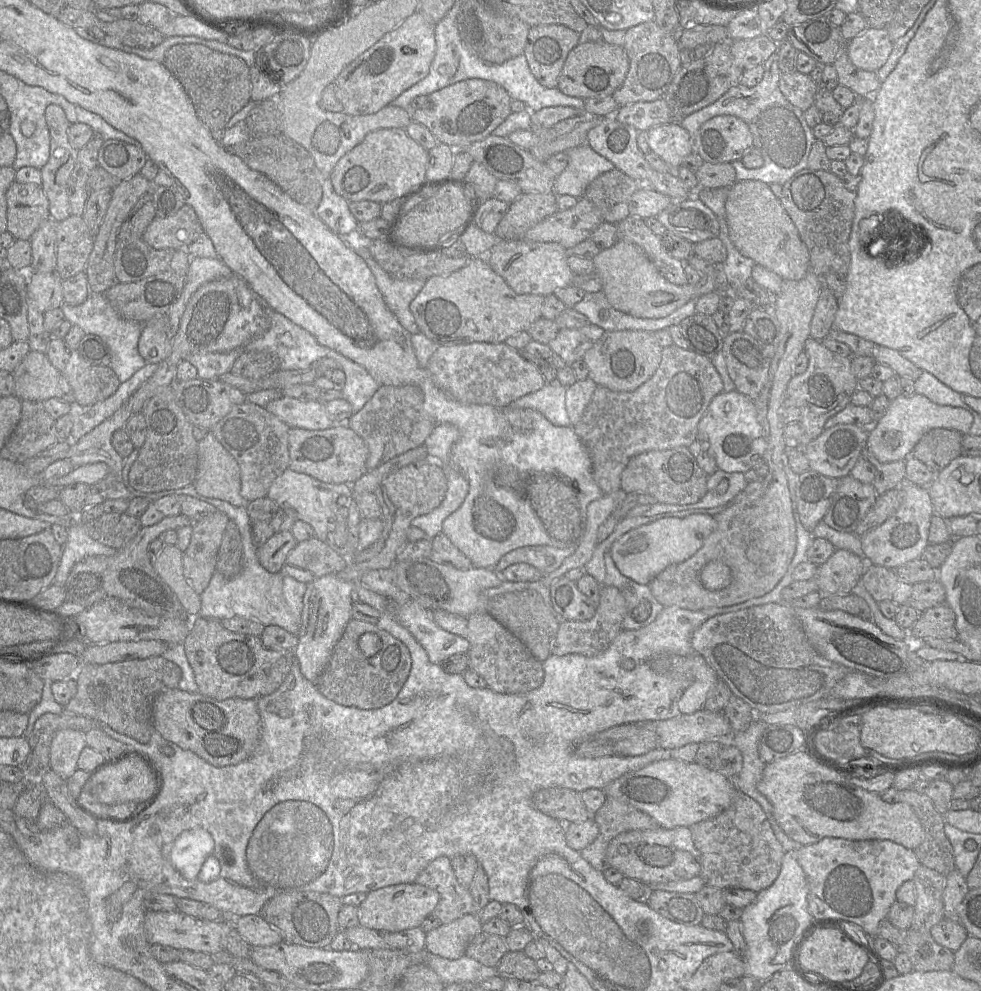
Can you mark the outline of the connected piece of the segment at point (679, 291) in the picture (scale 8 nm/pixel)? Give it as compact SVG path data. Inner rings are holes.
M618 240L593 258L595 273L602 281L602 291L610 305L638 318L658 319L673 313L692 299L719 291L719 277L704 276L697 284L676 285L668 281L644 251L636 244Z

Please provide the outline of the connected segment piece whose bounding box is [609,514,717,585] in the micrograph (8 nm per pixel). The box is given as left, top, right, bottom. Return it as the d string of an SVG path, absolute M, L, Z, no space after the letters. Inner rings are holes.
M693 514L685 518L665 518L635 528L611 545L609 550L620 572L643 585L649 585L668 566L695 555L717 527L712 515Z

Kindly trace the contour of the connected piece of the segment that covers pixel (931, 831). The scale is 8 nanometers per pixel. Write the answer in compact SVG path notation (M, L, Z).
M892 786L881 797L888 803L902 802L910 805L920 819L925 839L914 850L921 865L944 875L956 870L953 846L945 832L945 816L926 794L920 794L914 789L897 790Z

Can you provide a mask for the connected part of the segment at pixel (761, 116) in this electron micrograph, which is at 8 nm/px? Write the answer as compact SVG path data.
M777 50L762 65L764 67L764 75L760 83L756 86L747 87L740 84L731 87L716 102L691 113L683 118L680 123L693 138L694 145L694 136L698 133L701 126L713 117L719 115L733 115L742 119L750 128L753 135L753 146L761 152L764 164L760 168L748 169L743 165L742 160L732 162L731 164L736 171L737 181L759 180L767 184L780 184L783 186L792 176L804 168L807 168L809 154L817 139L814 135L813 128L806 122L804 112L792 105L780 90L779 81L782 73L779 69Z

